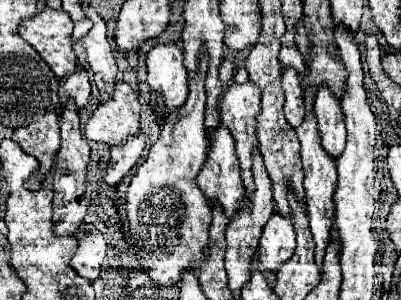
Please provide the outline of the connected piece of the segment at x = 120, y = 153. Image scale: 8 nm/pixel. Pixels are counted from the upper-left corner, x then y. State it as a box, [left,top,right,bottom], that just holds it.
[106,134,144,186]

